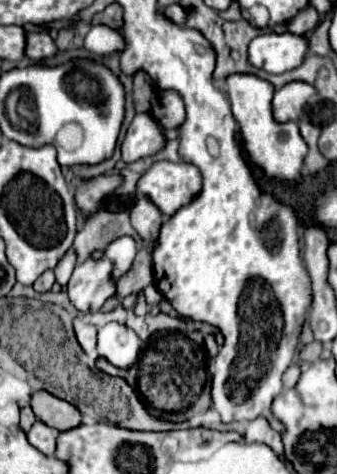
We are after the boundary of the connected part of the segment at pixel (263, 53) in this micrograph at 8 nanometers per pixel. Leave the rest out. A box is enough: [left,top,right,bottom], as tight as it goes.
[249,32,307,74]

